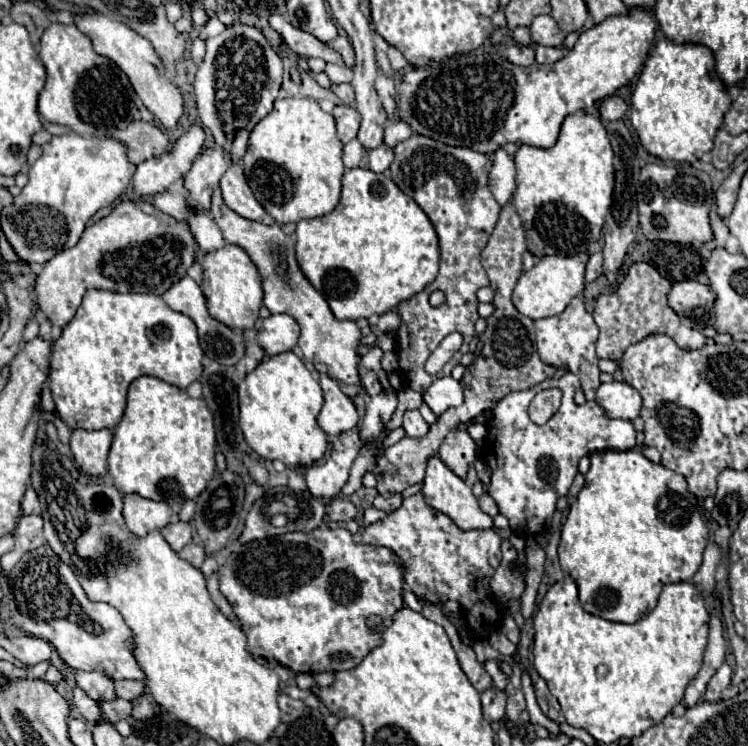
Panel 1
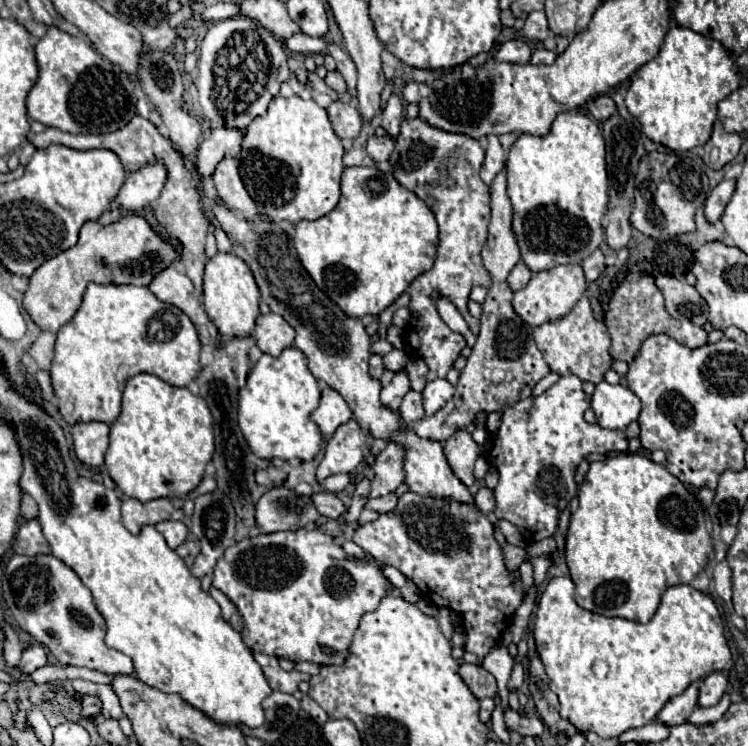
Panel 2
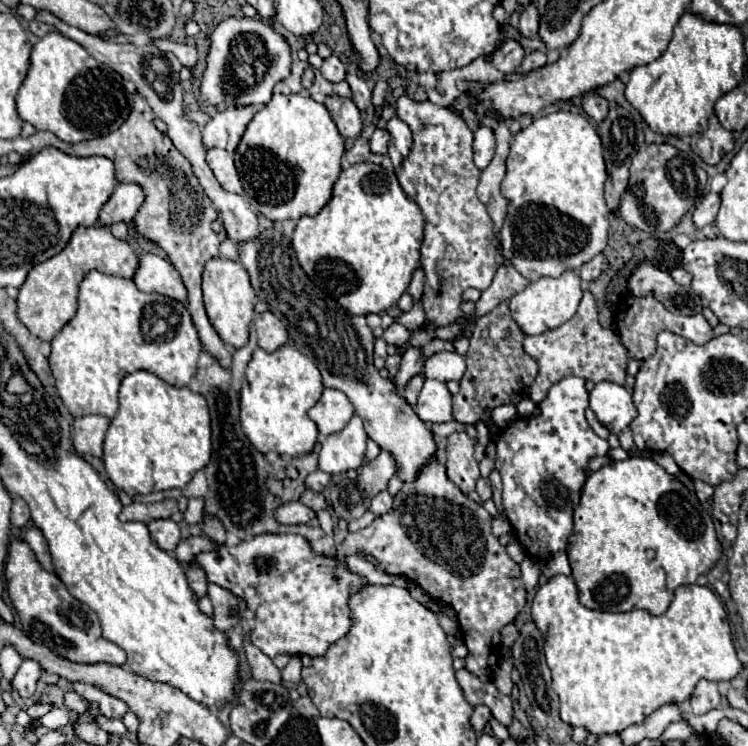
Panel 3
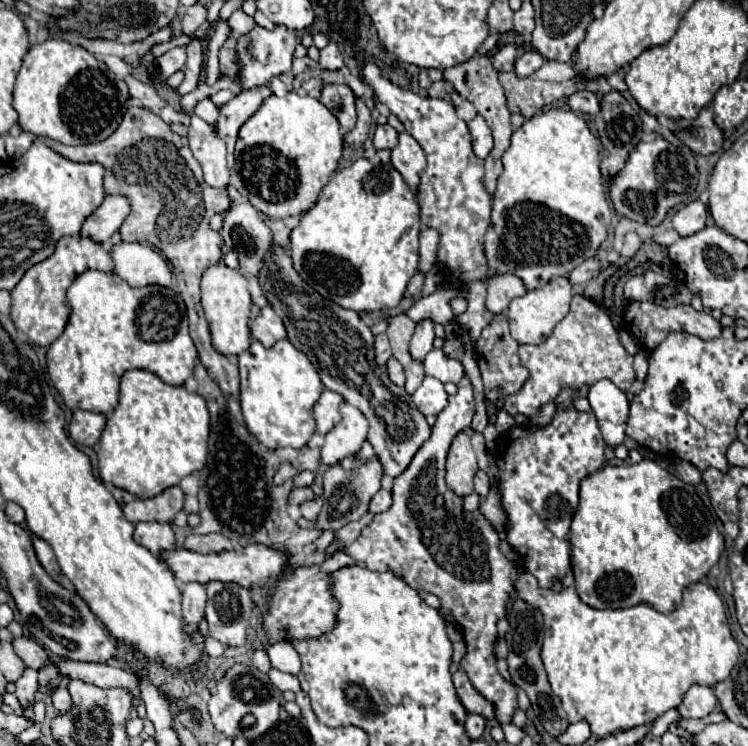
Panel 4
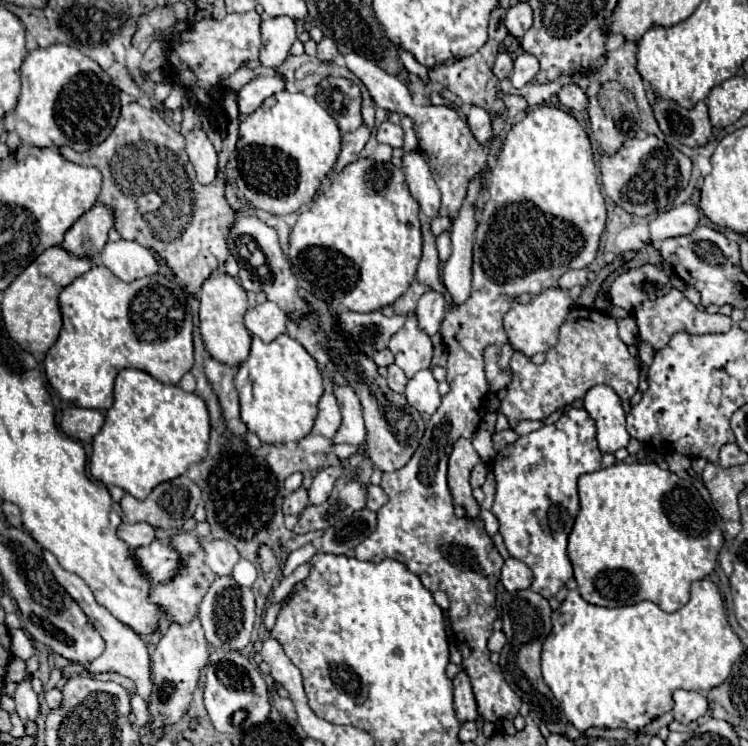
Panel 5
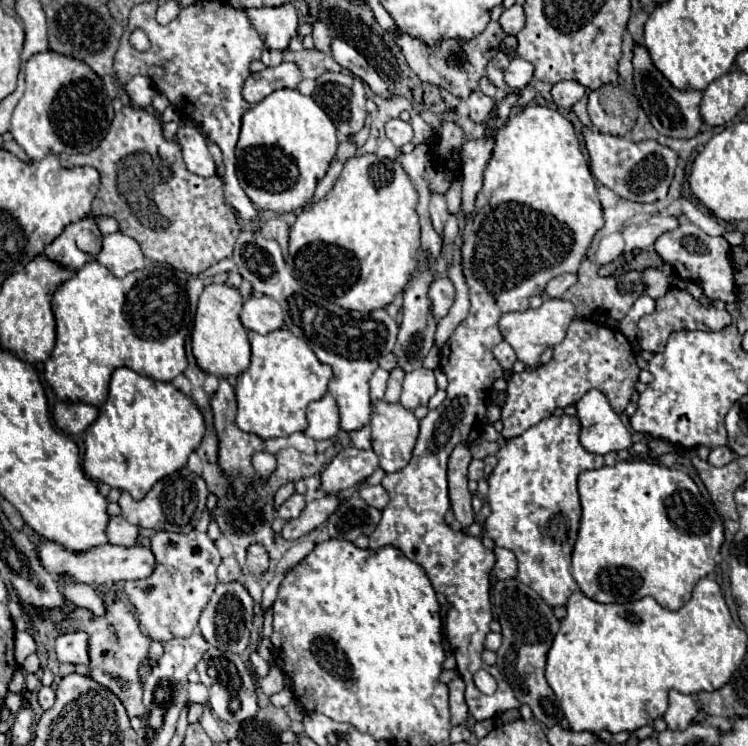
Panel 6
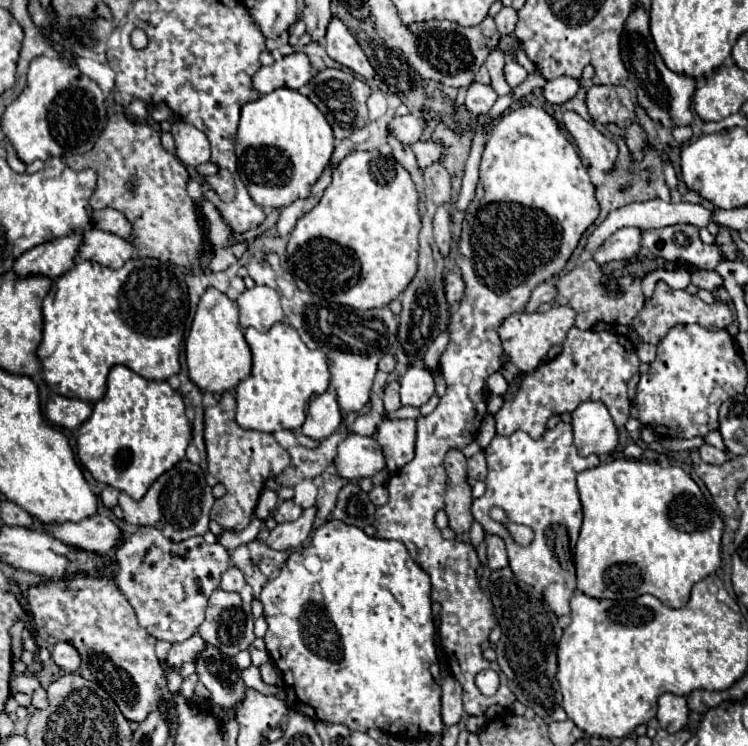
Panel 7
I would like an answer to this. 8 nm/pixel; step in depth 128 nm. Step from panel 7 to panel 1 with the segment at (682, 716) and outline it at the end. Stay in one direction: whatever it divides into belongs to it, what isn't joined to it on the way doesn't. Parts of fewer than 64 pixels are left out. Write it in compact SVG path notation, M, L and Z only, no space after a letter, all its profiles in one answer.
M722 664L722 666L716 670L716 674L712 676L712 680L708 682L706 692L704 692L704 698L706 698L708 702L720 700L720 694L722 694L722 690L730 684L730 680L732 680L732 668L730 668L728 664Z

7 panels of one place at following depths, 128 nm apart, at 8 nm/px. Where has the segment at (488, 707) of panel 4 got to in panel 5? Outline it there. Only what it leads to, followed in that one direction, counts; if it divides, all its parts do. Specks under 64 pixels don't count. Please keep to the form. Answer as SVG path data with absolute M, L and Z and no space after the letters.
M458 672L454 678L454 710L458 720L476 720L478 718L478 706L476 698L472 694L470 680L464 672Z

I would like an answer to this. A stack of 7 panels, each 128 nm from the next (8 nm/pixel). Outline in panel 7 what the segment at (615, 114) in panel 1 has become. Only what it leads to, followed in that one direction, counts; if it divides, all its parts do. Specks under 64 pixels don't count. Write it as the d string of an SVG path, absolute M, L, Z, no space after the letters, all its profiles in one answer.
M560 76L556 80L546 82L544 86L544 98L550 104L564 104L570 98L576 96L576 92L582 86L582 78L568 78L568 76Z

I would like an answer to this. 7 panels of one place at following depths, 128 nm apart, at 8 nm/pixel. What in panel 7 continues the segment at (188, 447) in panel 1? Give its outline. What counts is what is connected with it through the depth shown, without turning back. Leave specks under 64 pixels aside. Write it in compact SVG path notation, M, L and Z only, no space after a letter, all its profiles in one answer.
M114 366L108 374L108 390L102 400L92 406L92 416L78 428L78 460L92 474L94 480L128 492L134 500L140 500L152 482L172 470L186 456L186 448L192 440L192 426L186 418L186 406L178 390L172 390L168 382L146 380L126 366Z

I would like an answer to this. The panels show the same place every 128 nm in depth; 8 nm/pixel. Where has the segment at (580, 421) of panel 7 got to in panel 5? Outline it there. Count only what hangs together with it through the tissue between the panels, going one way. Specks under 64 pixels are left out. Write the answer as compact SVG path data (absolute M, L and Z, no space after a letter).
M598 384L590 388L584 396L584 408L596 422L598 446L602 452L614 454L628 446L630 436L626 432L626 412L620 396L610 386Z

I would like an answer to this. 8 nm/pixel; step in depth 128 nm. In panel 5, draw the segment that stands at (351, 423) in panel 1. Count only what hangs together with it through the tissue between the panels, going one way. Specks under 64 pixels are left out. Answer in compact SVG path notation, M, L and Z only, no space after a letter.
M326 388L320 402L318 402L318 416L316 416L312 434L332 438L336 434L336 430L340 428L340 422L342 422L342 416L340 416L336 396L334 396L332 388Z

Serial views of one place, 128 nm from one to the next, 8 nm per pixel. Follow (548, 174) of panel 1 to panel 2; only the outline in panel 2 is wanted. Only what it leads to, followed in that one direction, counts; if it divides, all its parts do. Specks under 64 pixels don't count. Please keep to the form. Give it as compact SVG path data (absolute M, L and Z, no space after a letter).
M562 112L556 116L548 136L520 134L508 152L506 162L508 196L514 208L512 228L516 232L522 262L532 270L554 268L558 264L580 264L604 240L602 216L608 208L608 174L604 138L594 118L580 112Z

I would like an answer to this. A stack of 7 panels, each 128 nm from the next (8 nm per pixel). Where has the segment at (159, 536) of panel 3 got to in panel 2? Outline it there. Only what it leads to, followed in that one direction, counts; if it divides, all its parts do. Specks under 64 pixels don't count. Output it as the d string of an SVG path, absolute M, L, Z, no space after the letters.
M172 520L160 522L160 524L156 524L156 530L166 538L168 546L172 550L176 550L188 536L188 528L184 526L184 522L172 522Z

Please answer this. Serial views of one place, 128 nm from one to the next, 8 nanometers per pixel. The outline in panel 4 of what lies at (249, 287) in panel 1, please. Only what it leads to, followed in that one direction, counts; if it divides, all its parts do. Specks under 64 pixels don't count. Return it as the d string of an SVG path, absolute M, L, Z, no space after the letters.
M218 262L206 268L202 276L202 308L210 324L212 344L218 352L224 352L224 356L240 356L242 352L248 350L250 306L252 302L250 302L250 292L248 292L248 280L238 270L228 268L224 262Z

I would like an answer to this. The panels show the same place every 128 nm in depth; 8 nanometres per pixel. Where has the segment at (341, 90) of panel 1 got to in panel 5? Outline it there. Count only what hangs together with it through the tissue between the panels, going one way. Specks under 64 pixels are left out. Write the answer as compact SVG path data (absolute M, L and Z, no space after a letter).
M324 36L322 42L318 44L318 58L320 58L322 62L334 62L334 60L338 60L338 58L340 58L340 52L338 52L338 48L336 48L336 42Z

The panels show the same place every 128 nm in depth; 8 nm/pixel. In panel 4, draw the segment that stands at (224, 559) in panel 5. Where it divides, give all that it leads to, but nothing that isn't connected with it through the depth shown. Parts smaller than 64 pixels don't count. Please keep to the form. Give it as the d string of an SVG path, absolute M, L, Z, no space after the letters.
M190 534L184 544L186 550L194 550L200 554L210 554L210 552L224 552L224 550L232 550L232 544L226 536L220 534L206 534L206 536L198 536L198 534Z

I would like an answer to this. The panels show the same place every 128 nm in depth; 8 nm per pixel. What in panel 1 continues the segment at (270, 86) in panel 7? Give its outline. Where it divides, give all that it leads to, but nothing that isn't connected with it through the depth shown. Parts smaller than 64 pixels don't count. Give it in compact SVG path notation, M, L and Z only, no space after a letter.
M214 148L210 152L202 152L190 172L184 176L184 186L188 190L188 206L196 212L208 212L210 210L210 196L214 186L218 186L222 174L228 168L228 158L220 148Z

